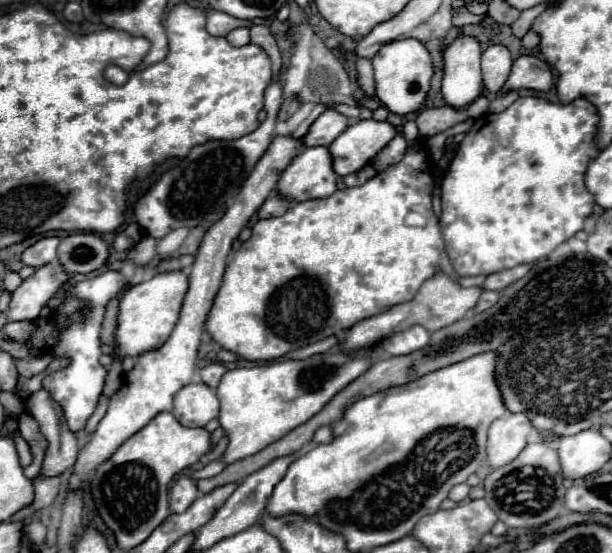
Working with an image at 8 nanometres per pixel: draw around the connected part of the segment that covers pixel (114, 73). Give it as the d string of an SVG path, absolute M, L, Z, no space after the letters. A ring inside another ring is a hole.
M115 65L108 66L105 69L104 76L109 83L113 83L115 85L125 84L129 77L126 71Z

